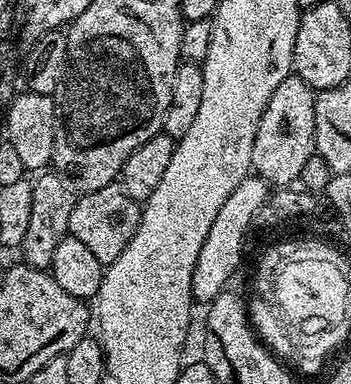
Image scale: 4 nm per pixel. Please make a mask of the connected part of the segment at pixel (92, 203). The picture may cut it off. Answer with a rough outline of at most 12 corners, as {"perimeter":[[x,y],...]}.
{"perimeter":[[113,182],[77,195],[68,235],[100,264],[140,225],[141,201]]}

